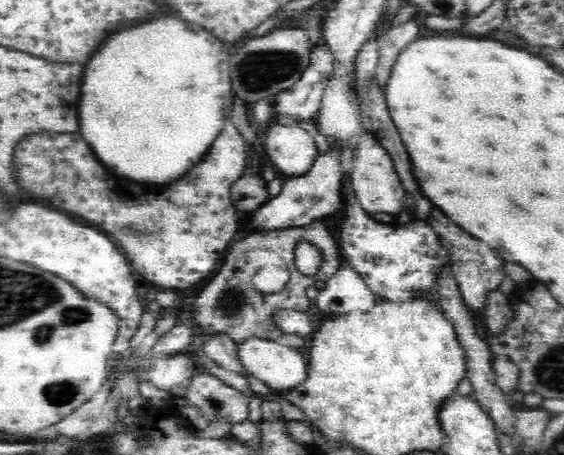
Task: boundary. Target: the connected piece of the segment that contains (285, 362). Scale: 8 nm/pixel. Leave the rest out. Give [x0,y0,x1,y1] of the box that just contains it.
[238,337,307,392]

